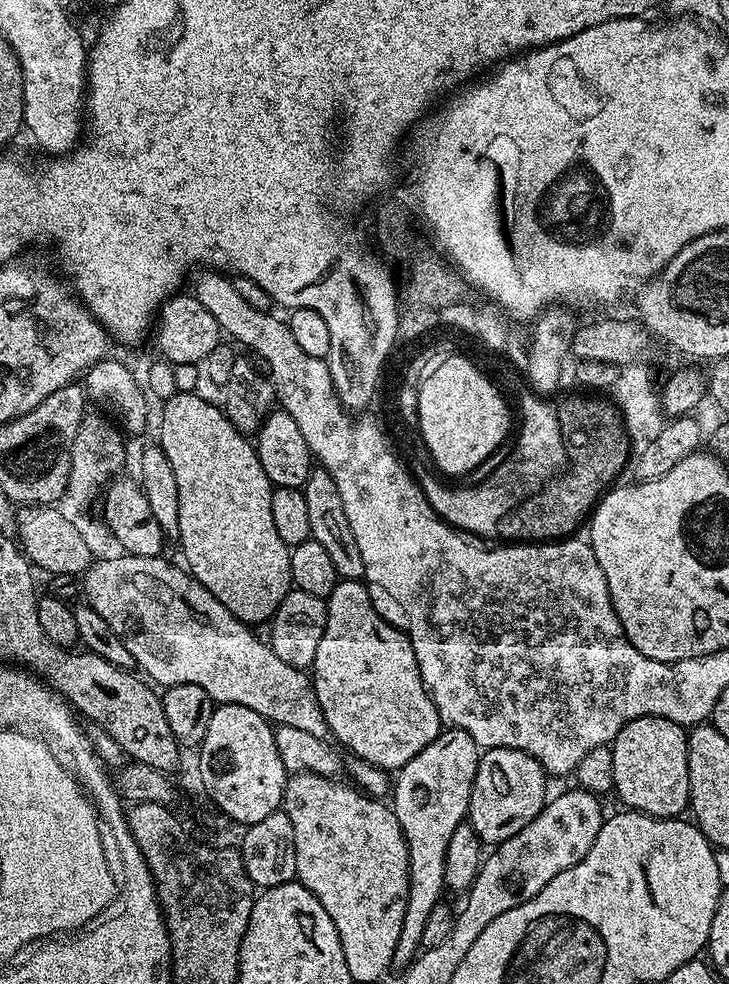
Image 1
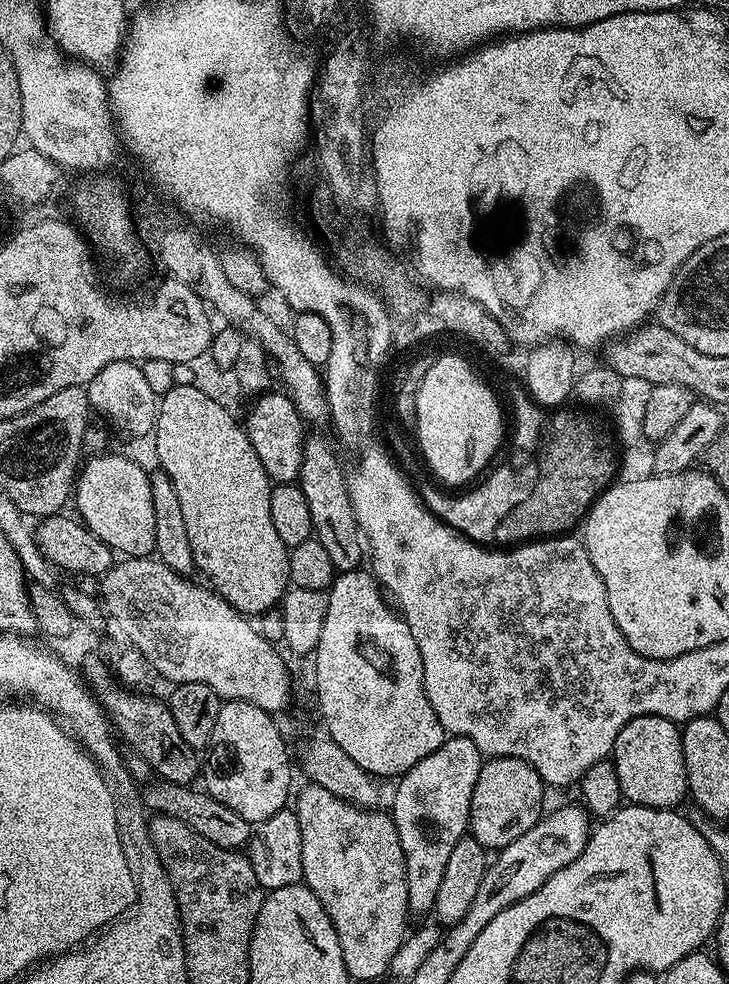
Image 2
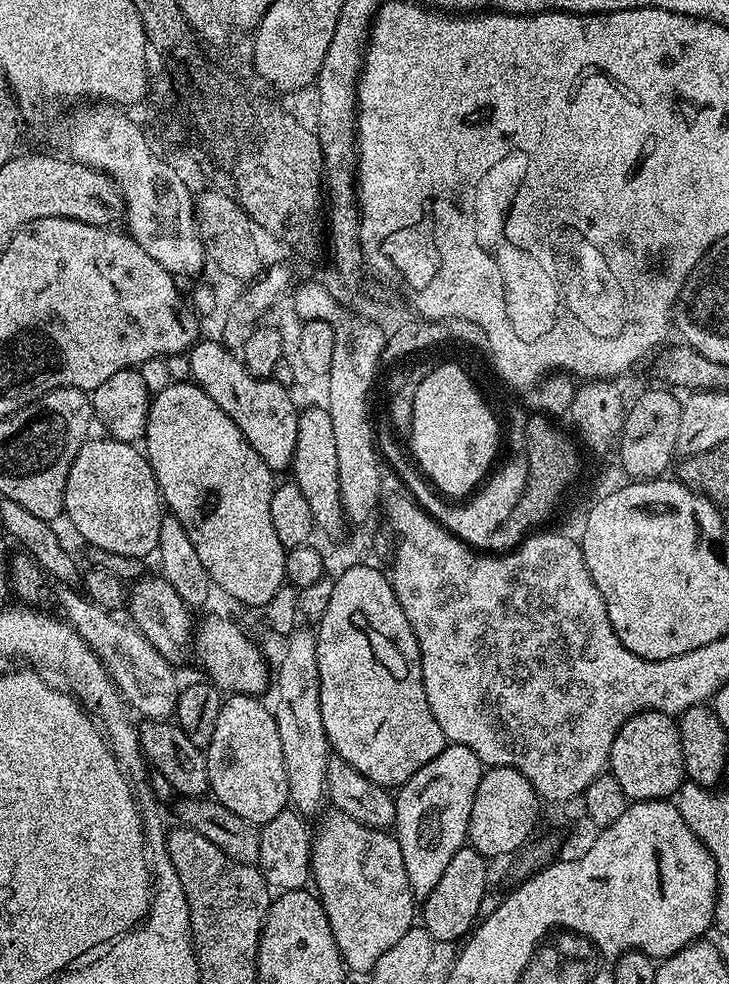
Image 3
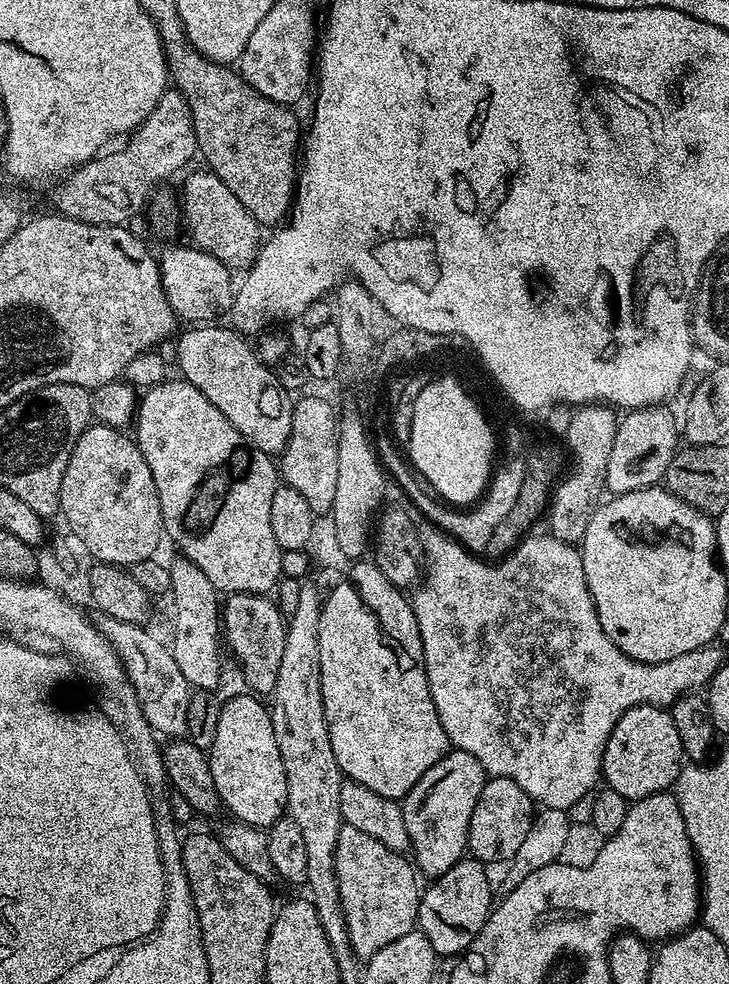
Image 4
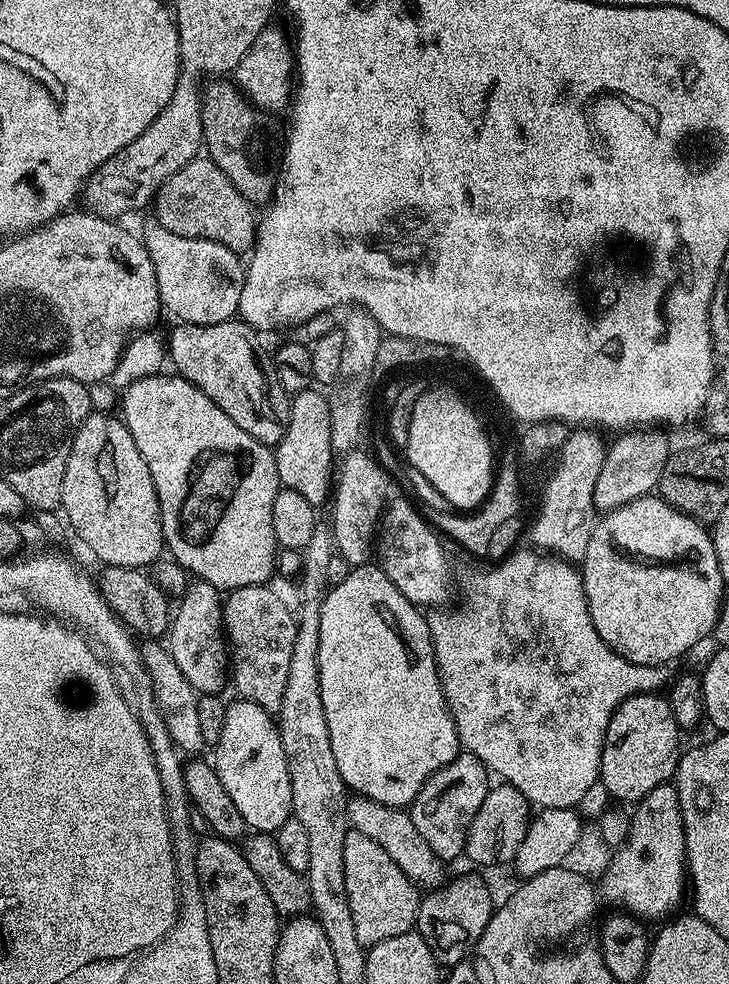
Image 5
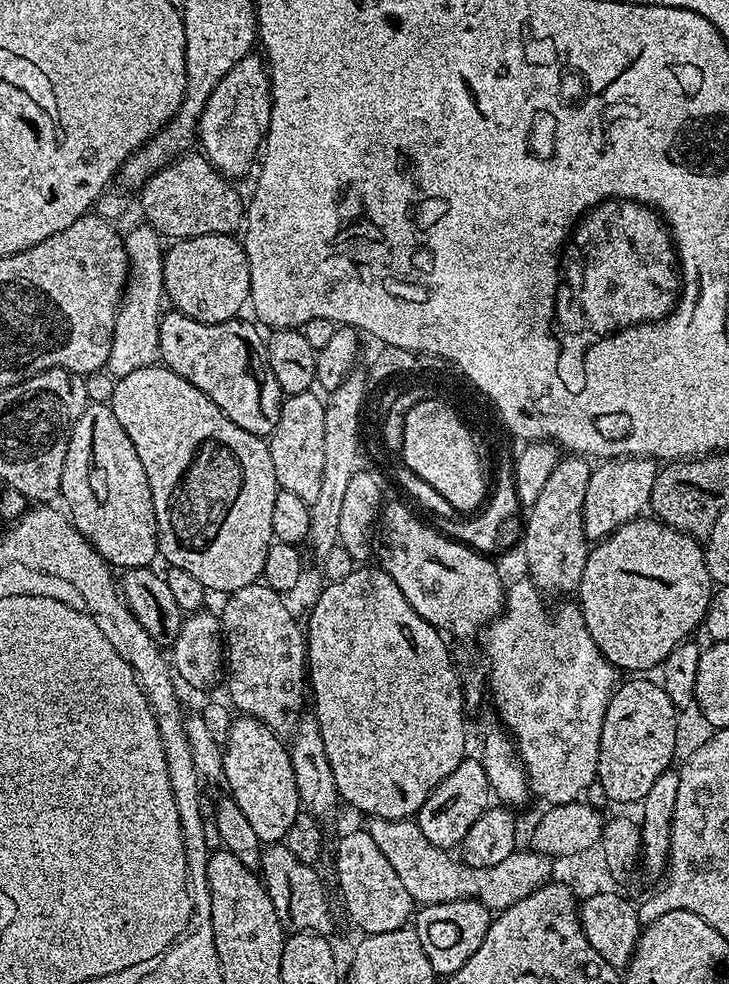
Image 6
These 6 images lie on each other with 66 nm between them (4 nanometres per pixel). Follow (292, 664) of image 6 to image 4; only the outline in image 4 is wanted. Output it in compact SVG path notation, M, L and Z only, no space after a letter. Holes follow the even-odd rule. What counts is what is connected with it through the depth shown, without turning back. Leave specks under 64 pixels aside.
M233 592L231 595L227 597L223 601L222 604L222 636L223 639L226 641L227 647L228 644L230 647L232 647L232 652L234 655L236 655L236 660L238 663L240 663L240 672L242 675L244 675L244 680L246 683L249 684L251 691L256 694L264 694L260 692L268 692L267 694L275 693L276 691L276 683L278 682L278 668L281 665L282 661L282 652L283 652L283 644L286 642L286 636L287 636L287 623L286 623L286 616L285 613L280 613L280 608L278 605L275 604L274 601L272 601L273 597L268 594L246 594L245 592Z

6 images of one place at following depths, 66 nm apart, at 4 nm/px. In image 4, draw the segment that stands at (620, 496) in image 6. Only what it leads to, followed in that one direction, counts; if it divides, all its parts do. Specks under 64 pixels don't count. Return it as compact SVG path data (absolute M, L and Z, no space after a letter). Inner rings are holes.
M652 404L648 408L633 408L625 411L619 417L616 433L614 434L614 446L610 450L610 462L606 465L606 482L605 489L609 493L621 496L634 490L643 488L655 488L661 483L670 466L670 462L676 457L678 445L681 443L682 432L678 427L678 416L668 409L664 404Z

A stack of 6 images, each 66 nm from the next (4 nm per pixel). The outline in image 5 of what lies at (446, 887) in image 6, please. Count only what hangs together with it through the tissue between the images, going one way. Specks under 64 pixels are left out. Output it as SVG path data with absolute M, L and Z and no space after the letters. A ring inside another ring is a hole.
M356 796L347 801L347 823L351 831L366 834L366 838L378 842L390 858L394 858L394 866L406 874L412 883L424 890L433 890L445 883L445 861L438 859L430 846L426 846L426 840L422 834L418 834L418 826L414 826L411 815L405 809L392 806L382 806L380 802L374 802L365 796Z

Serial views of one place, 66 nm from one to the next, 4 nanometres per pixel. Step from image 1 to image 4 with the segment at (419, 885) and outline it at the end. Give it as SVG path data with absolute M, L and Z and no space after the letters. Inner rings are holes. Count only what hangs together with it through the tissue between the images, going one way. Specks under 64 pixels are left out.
M449 750L406 793L402 801L406 818L406 834L410 834L411 859L415 867L428 878L446 874L450 866L465 859L468 852L468 831L478 794L482 794L486 773L474 754Z

